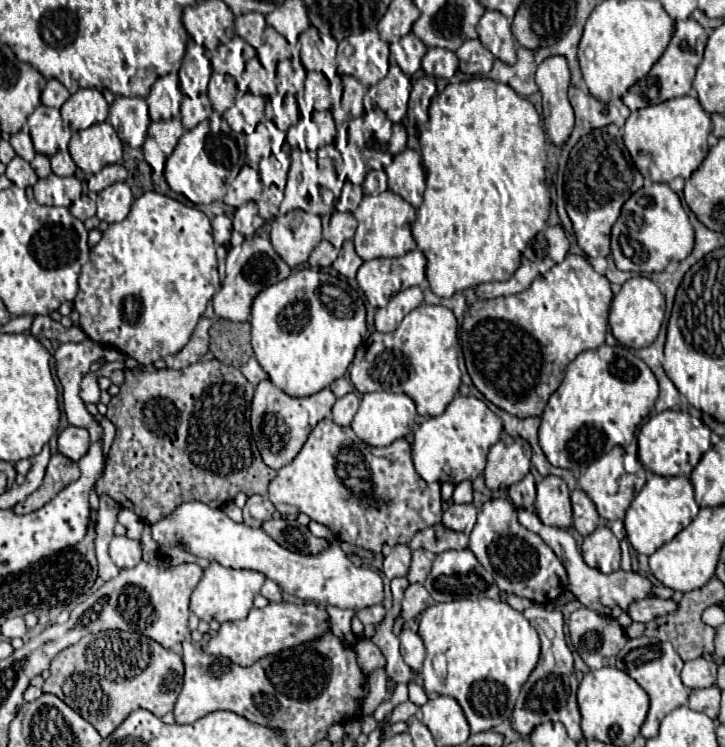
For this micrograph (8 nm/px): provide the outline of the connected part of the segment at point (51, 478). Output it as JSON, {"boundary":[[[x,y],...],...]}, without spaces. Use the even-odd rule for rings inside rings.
{"boundary":[[[62,453],[52,455],[50,463],[46,467],[42,485],[32,495],[28,495],[22,503],[16,503],[12,507],[12,511],[16,515],[26,515],[26,513],[32,513],[32,511],[44,507],[50,499],[54,499],[54,495],[58,495],[58,491],[62,491],[64,487],[74,483],[78,479],[78,475],[80,475],[80,471],[74,461],[66,459]]]}

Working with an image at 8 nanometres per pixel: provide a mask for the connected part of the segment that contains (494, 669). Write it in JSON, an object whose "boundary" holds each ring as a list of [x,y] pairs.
{"boundary":[[[456,599],[450,603],[436,603],[428,607],[418,621],[418,635],[426,645],[426,659],[422,667],[422,687],[426,693],[450,695],[462,707],[470,729],[488,731],[510,719],[514,703],[522,685],[528,681],[540,657],[540,639],[530,621],[504,601],[494,599]]]}

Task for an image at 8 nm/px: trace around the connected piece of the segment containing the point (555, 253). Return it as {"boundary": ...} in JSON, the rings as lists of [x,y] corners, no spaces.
{"boundary":[[[560,225],[548,227],[544,231],[544,239],[546,239],[546,255],[554,263],[560,263],[566,257],[566,253],[568,253],[568,239],[566,239],[562,227]]]}

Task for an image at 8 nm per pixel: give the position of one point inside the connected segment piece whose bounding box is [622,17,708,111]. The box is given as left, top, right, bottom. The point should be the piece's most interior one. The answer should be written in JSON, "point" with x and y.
{"point":[672,75]}

